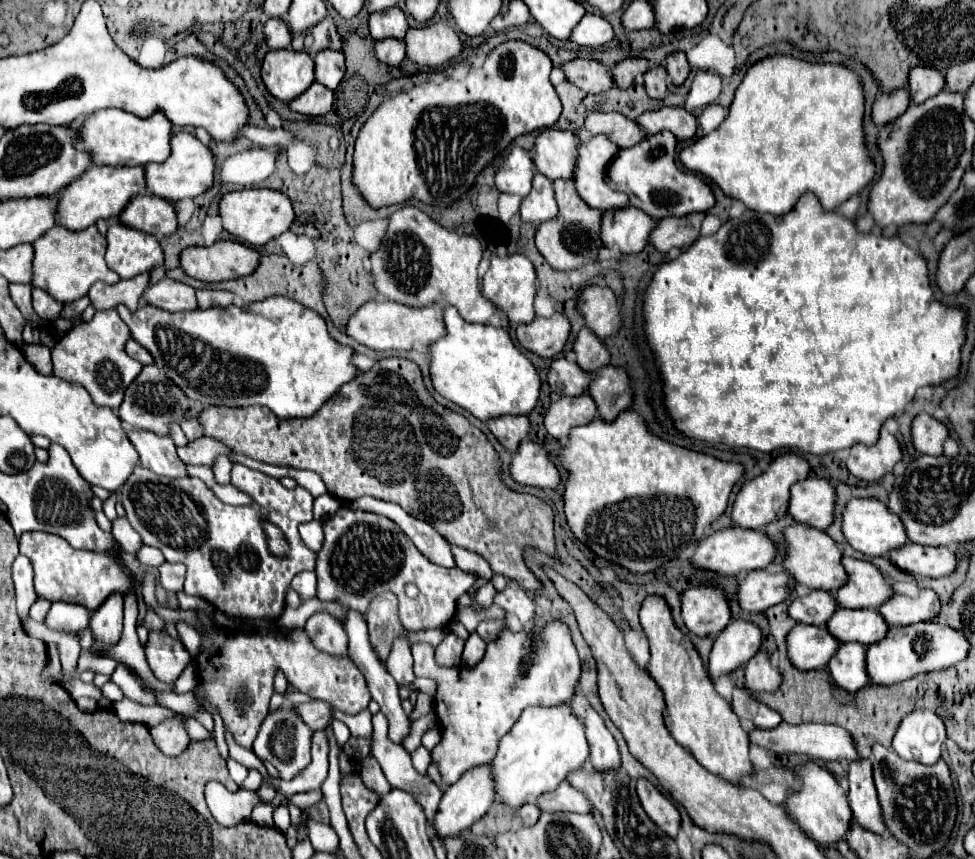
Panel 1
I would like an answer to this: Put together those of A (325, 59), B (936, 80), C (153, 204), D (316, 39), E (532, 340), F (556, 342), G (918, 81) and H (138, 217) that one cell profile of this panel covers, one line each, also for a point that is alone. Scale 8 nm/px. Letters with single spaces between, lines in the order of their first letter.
A
B G
C H
D
E F

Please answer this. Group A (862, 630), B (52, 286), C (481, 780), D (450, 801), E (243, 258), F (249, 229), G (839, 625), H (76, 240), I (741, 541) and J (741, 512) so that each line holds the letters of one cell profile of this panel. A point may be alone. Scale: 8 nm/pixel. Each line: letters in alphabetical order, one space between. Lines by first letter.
A G
B H
C D
E
F
I
J

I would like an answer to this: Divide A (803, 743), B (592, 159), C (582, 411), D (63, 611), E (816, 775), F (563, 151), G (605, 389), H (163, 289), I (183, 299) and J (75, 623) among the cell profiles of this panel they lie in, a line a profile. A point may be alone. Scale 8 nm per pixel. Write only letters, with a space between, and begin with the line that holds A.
A
B
C
D J
E
F
G
H I

